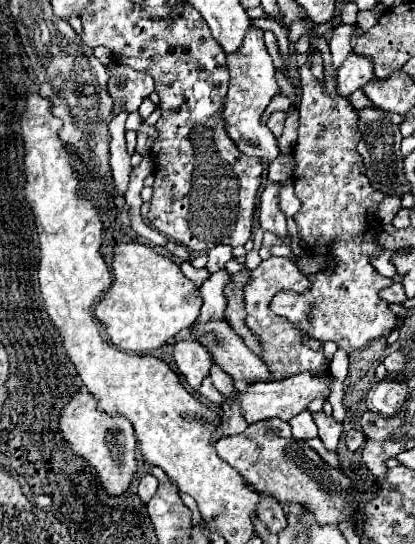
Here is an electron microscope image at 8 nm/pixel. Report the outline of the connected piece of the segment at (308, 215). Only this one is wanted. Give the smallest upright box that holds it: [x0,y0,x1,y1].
[271,32,397,352]

